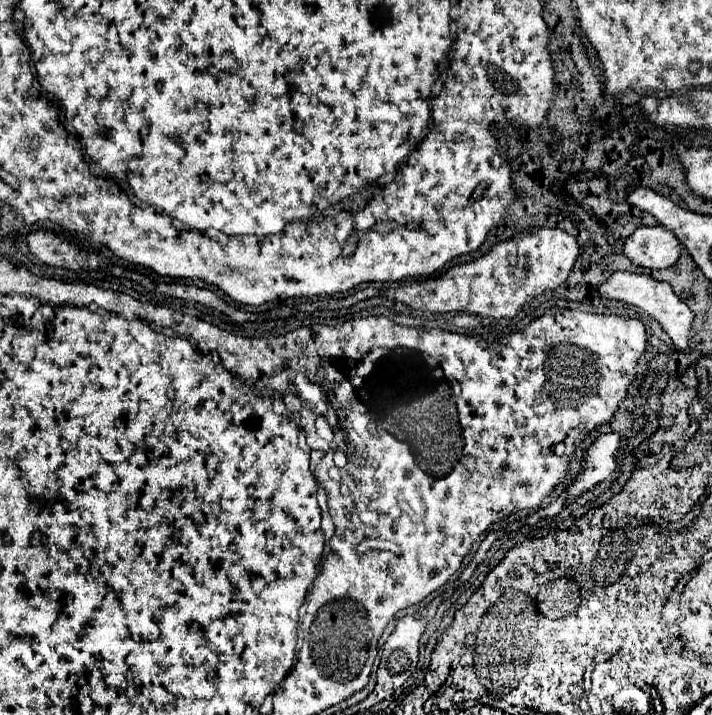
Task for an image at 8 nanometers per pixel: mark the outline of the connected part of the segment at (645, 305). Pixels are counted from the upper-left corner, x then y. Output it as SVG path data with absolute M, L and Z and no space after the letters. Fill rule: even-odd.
M613 271L611 277L599 285L599 293L603 297L609 299L619 299L625 301L629 305L641 307L643 311L647 311L655 321L659 321L659 325L663 327L663 331L671 337L671 341L675 343L677 349L681 351L691 351L689 347L689 339L691 339L691 321L693 321L693 311L673 293L671 285L665 281L657 281L649 275L637 275L637 273L627 273L627 271Z

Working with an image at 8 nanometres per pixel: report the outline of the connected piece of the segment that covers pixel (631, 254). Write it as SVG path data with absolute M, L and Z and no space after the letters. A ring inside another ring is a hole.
M639 227L623 243L623 255L647 269L665 269L677 263L681 243L665 227Z

